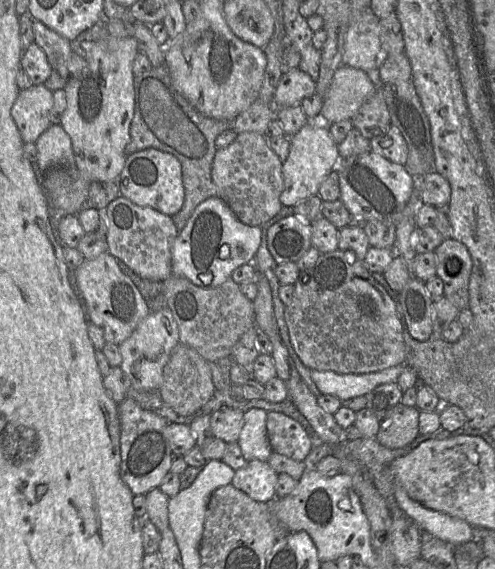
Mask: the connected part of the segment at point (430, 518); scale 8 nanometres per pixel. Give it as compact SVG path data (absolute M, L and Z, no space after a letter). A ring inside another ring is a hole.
M394 484L394 496L398 506L424 532L450 545L460 545L472 539L472 527L466 521L423 507L397 484Z

